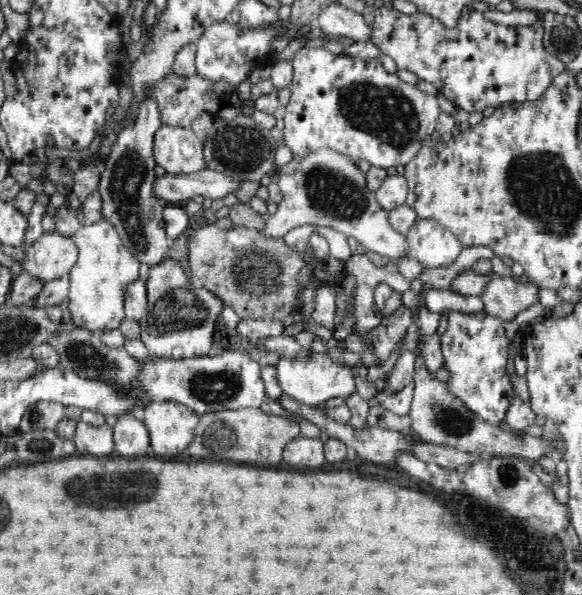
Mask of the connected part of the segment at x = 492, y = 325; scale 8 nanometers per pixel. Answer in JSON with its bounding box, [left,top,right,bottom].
[440,311,517,427]

